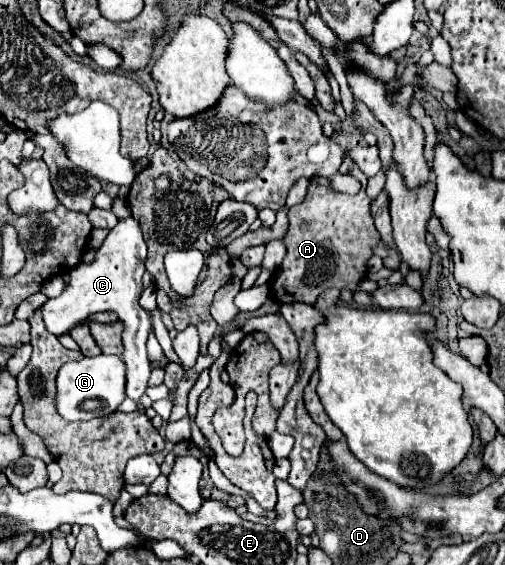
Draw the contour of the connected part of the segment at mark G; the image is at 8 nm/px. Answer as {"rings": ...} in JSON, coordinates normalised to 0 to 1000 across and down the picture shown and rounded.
{"rings":[[[192,628],[192,632],[164,632],[160,639],[129,642],[113,664],[113,727],[125,735],[129,745],[172,745],[184,738],[208,738],[232,727],[232,720],[248,706],[248,642],[232,628]]]}

